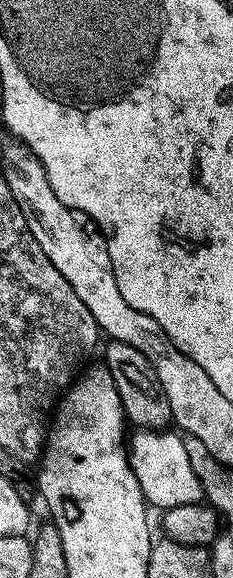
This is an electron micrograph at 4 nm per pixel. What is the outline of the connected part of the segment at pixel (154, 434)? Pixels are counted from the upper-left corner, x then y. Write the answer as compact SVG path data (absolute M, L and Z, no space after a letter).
M143 428L135 431L136 435L127 439L128 447L128 463L134 472L134 476L138 476L138 484L144 493L144 501L149 507L157 508L160 512L168 511L176 508L178 505L194 505L204 498L204 489L200 483L200 478L194 472L194 468L190 464L190 456L186 452L186 444L184 438L179 433L168 434L167 429L162 430L146 430Z

